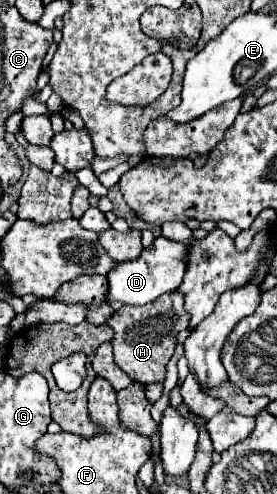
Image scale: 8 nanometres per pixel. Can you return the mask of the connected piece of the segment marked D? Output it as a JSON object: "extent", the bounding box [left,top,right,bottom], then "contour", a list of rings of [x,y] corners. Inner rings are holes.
{"extent":[107,237,187,305],"contour":[[[157,237],[153,247],[143,249],[137,259],[117,263],[107,275],[107,281],[109,281],[107,301],[121,301],[125,305],[147,305],[159,295],[175,291],[185,273],[185,249],[187,249],[185,243]],[[159,259],[161,263],[155,263]]]}

